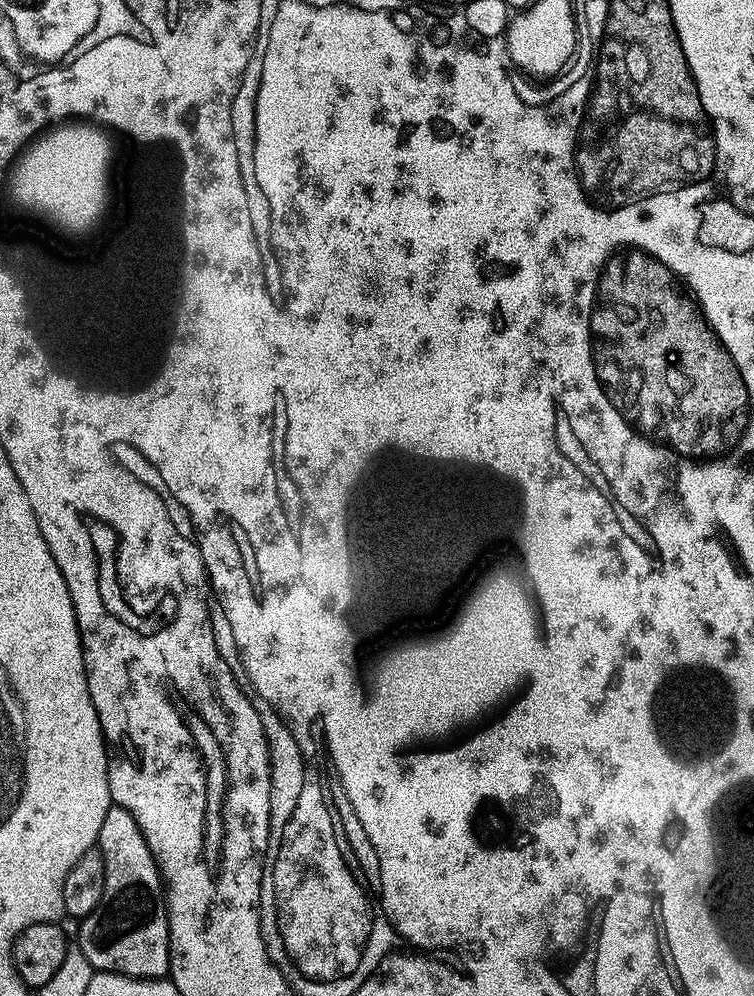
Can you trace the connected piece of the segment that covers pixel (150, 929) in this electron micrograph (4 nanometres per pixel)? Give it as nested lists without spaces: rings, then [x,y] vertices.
[[[125,808],[106,810],[98,849],[104,857],[105,886],[97,908],[81,919],[78,945],[82,954],[101,972],[117,972],[140,980],[169,975],[168,906],[160,866],[134,818]]]

